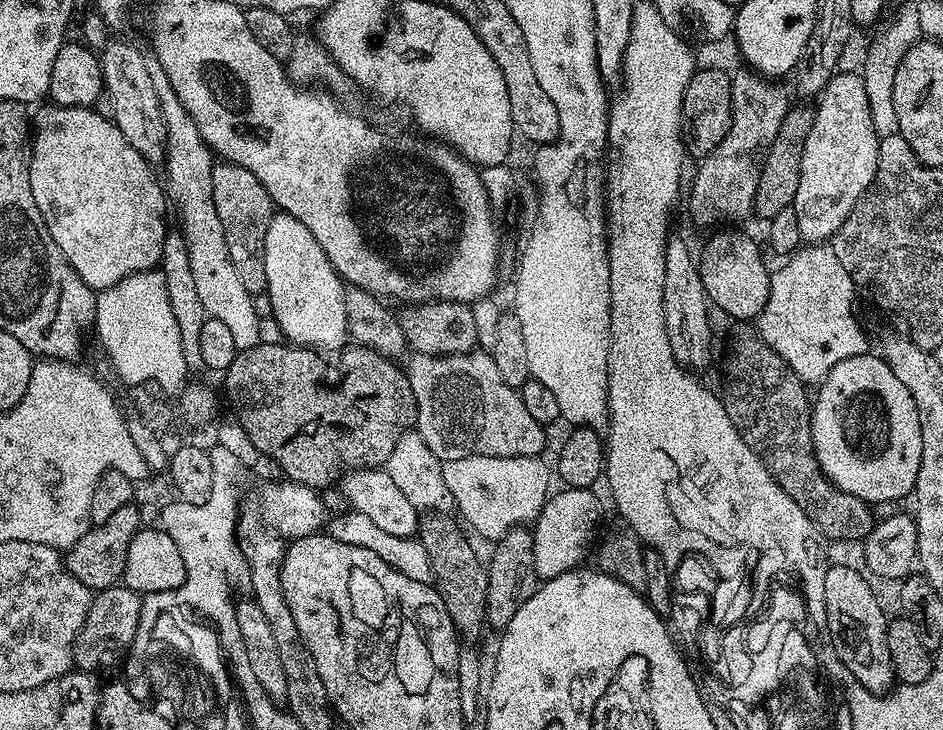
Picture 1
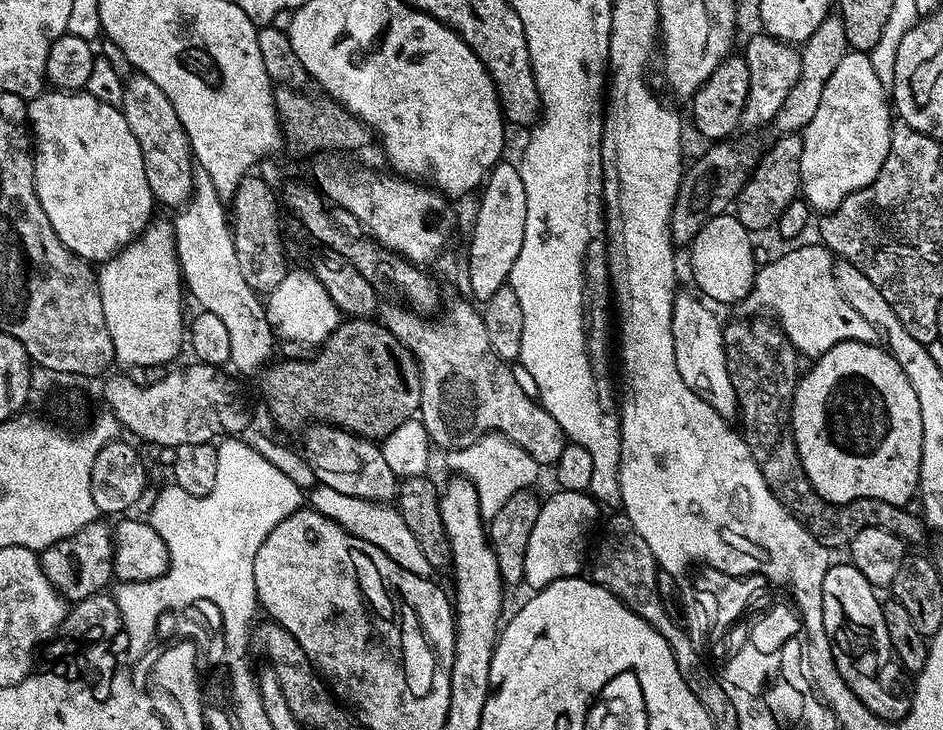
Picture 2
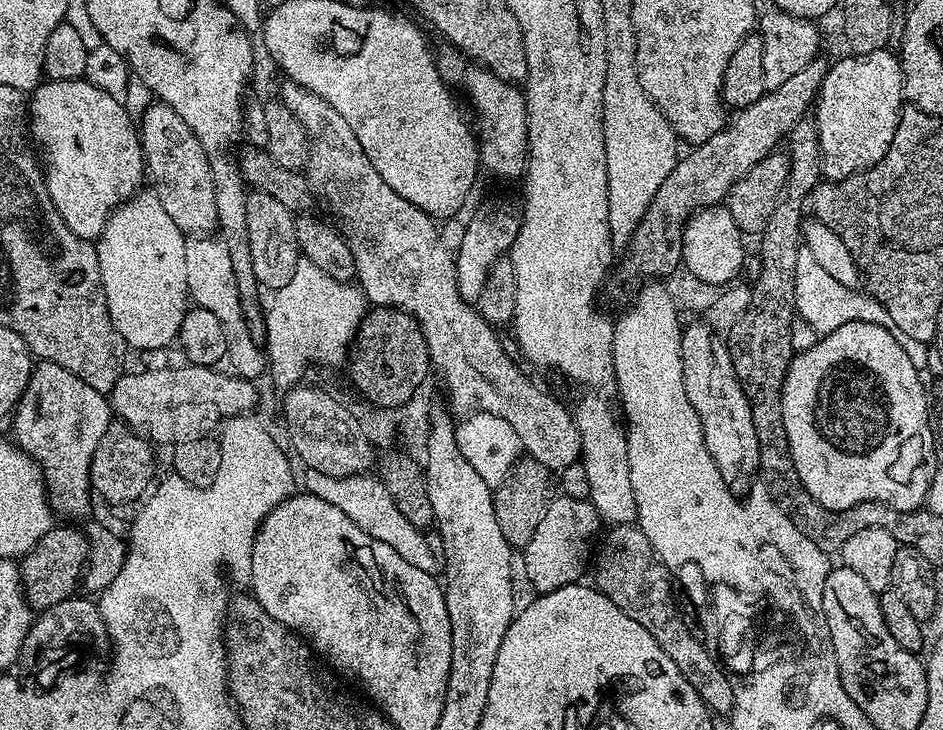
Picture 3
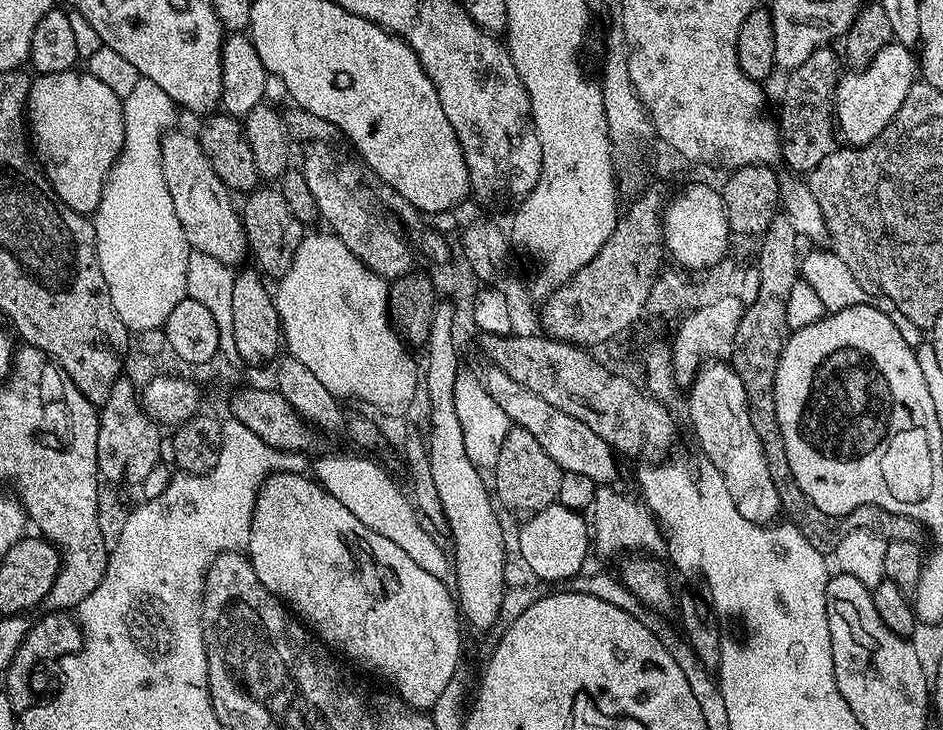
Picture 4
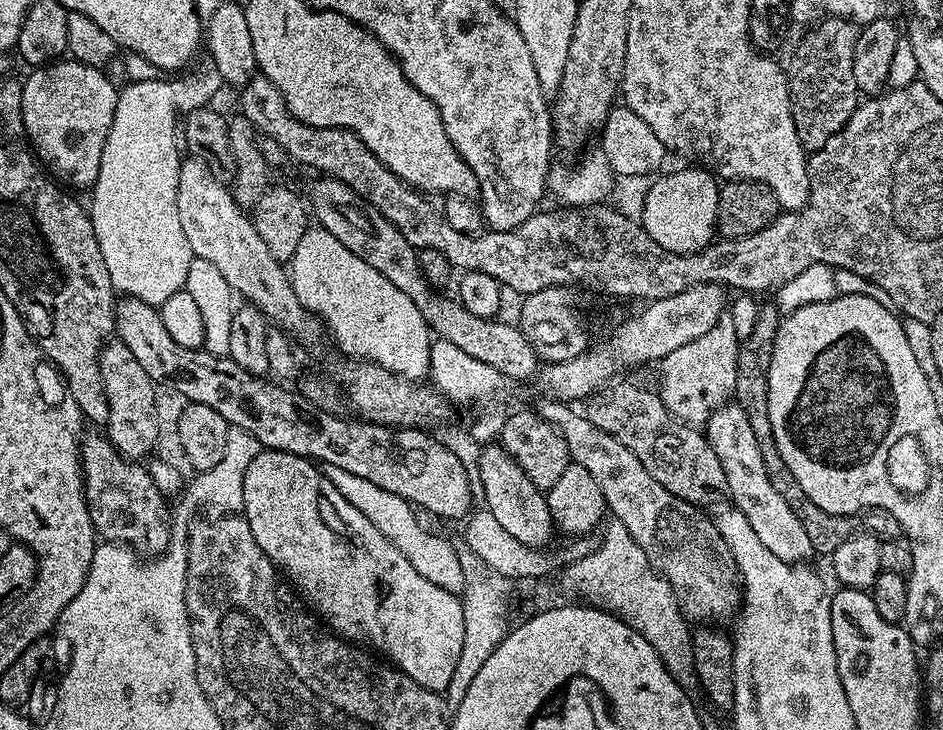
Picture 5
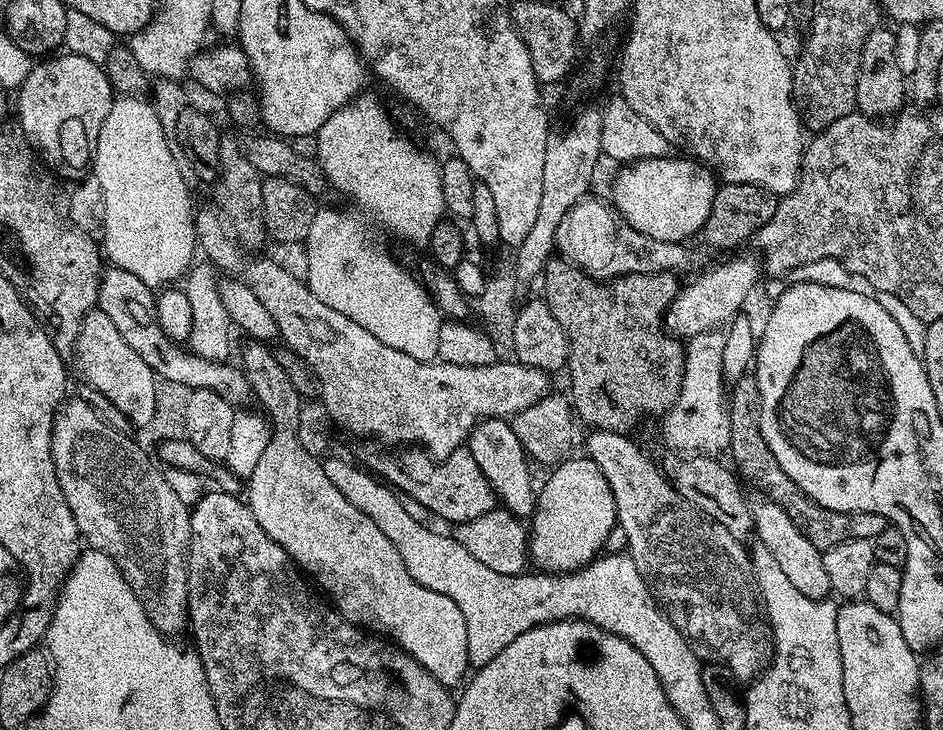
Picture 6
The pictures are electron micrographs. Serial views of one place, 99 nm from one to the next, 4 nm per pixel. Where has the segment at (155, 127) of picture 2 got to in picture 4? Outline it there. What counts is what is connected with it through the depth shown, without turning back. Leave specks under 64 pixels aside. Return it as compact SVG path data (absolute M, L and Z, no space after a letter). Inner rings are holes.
M169 131L160 143L162 175L166 177L166 190L170 190L174 214L178 214L178 222L182 222L189 249L210 254L210 258L218 258L229 266L243 265L250 249L238 204L232 201L233 193L224 185L222 178L214 174L214 166L210 166L210 158L206 158L199 139L176 131Z

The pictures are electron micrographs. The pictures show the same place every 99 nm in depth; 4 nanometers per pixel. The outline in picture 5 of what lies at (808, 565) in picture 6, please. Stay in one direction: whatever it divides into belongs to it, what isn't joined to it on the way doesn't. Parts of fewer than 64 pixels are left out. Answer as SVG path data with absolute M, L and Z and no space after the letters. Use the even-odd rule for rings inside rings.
M727 402L709 418L706 423L706 435L714 454L718 454L718 462L722 462L722 470L726 473L726 486L731 503L750 522L750 530L758 534L762 546L770 550L770 554L778 554L778 558L787 564L808 562L814 556L810 546L810 537L806 534L806 526L794 514L790 502L774 490L774 482L766 474L766 462L762 462L762 450L758 450L758 438L746 422L746 410L735 402Z

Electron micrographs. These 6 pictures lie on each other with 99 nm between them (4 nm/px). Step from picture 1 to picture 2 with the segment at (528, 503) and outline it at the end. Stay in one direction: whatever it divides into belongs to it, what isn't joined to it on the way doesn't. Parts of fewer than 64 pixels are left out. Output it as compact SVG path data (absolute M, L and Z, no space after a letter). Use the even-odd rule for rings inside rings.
M487 431L479 436L470 446L465 448L451 449L451 465L449 473L468 480L474 486L478 494L478 506L480 513L484 515L485 521L494 518L514 494L529 491L532 483L539 478L542 466L522 446L518 446L513 440L507 440L500 433Z

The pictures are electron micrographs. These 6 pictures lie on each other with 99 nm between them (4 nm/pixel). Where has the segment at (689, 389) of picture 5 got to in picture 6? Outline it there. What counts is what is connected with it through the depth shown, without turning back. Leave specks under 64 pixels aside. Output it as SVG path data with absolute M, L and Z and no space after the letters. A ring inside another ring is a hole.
M716 330L703 332L687 341L682 387L674 406L660 422L667 446L677 452L718 456L729 449L730 420L722 366L724 342L724 334Z

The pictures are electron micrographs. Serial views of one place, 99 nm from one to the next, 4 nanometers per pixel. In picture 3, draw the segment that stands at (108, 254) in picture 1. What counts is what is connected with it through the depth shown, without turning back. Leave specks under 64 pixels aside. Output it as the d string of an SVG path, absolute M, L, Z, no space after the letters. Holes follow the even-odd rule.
M83 78L45 79L37 88L32 89L26 112L30 117L31 139L37 145L41 144L38 152L42 157L44 181L58 214L62 214L62 222L66 222L66 226L70 226L70 230L74 230L78 238L99 241L101 234L104 233L104 227L108 224L109 216L125 200L136 195L141 187L140 179L145 179L146 176L144 151L133 117L123 104L119 104L110 94L106 94L104 90L100 90L98 86Z

